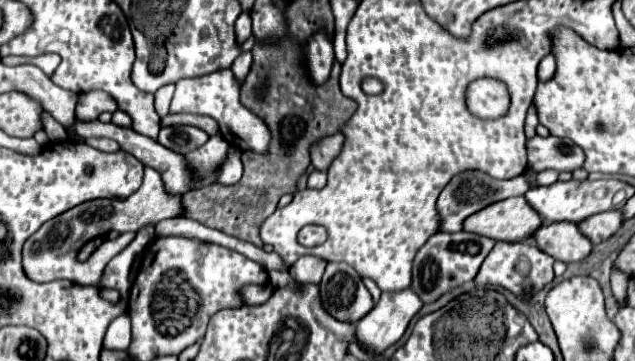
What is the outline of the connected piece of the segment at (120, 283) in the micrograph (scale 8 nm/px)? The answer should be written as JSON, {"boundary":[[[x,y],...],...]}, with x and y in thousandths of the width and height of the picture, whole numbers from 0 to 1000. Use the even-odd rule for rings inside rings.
{"boundary":[[[220,634],[220,645],[214,645],[214,662],[167,734],[161,762],[161,795],[183,801],[192,828],[202,828],[208,723],[217,701],[227,695],[227,684],[239,668],[239,657],[243,657],[243,634]]]}

